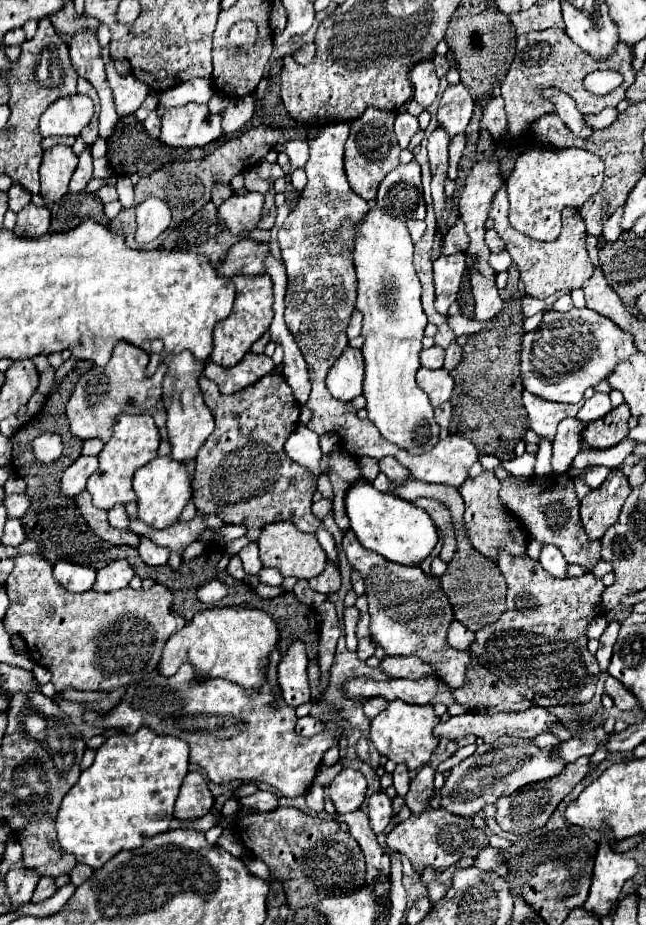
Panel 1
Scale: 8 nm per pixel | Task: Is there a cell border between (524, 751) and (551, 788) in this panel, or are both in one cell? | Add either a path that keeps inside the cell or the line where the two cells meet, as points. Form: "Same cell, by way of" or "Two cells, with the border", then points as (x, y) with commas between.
Two cells, with the border (495, 804), (498, 802), (498, 799), (513, 795), (526, 785), (545, 781), (559, 775), (565, 770), (567, 763)

